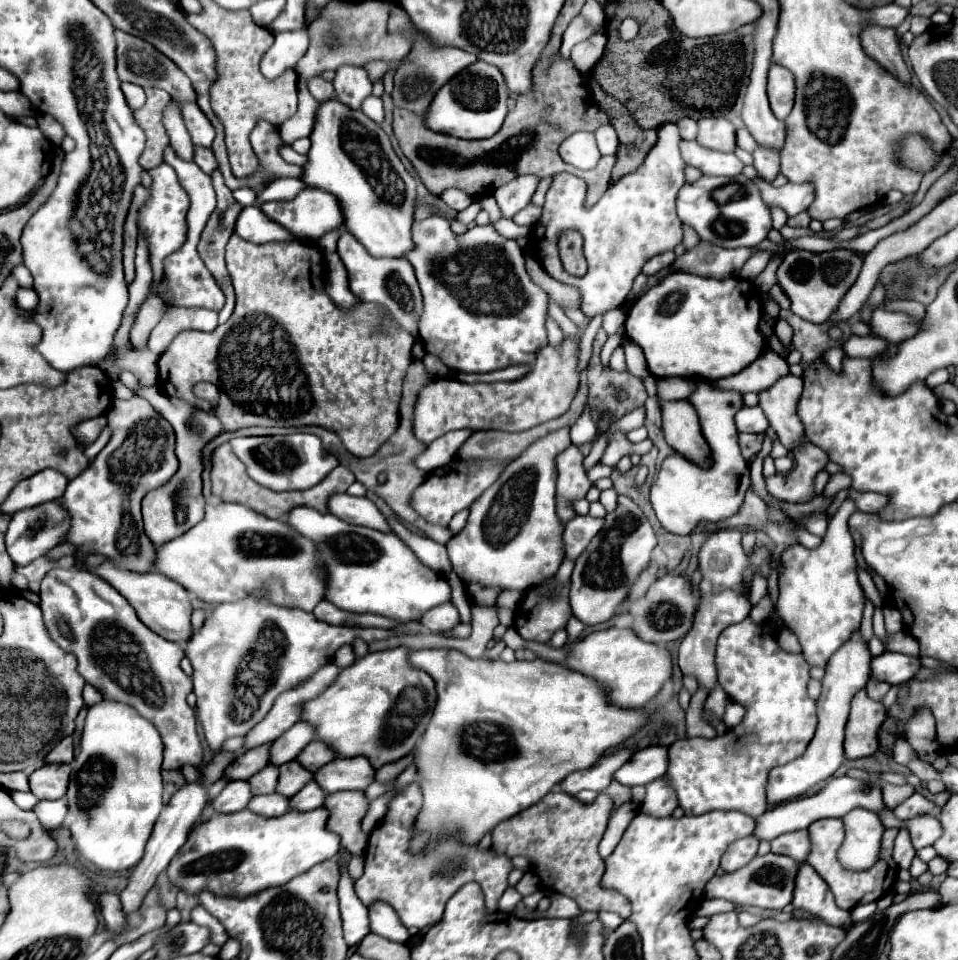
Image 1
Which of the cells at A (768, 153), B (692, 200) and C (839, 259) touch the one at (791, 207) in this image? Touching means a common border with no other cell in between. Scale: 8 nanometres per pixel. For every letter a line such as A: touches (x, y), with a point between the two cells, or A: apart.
A: touches (765, 179)
B: touches (761, 193)
C: apart

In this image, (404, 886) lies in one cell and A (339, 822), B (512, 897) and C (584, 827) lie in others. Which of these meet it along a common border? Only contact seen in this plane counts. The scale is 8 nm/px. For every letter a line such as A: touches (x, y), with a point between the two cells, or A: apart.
A: touches (366, 845)
B: touches (500, 897)
C: touches (499, 854)

